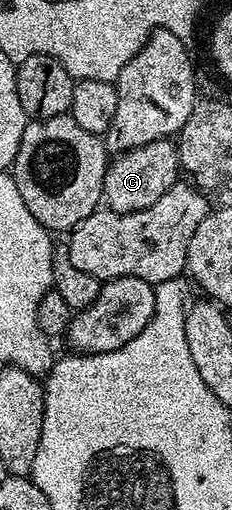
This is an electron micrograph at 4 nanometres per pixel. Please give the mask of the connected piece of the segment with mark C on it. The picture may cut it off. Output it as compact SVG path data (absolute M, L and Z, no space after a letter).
M170 138L149 141L149 145L134 147L116 154L108 162L103 182L102 202L110 210L124 215L149 209L174 185L180 182L179 148Z

